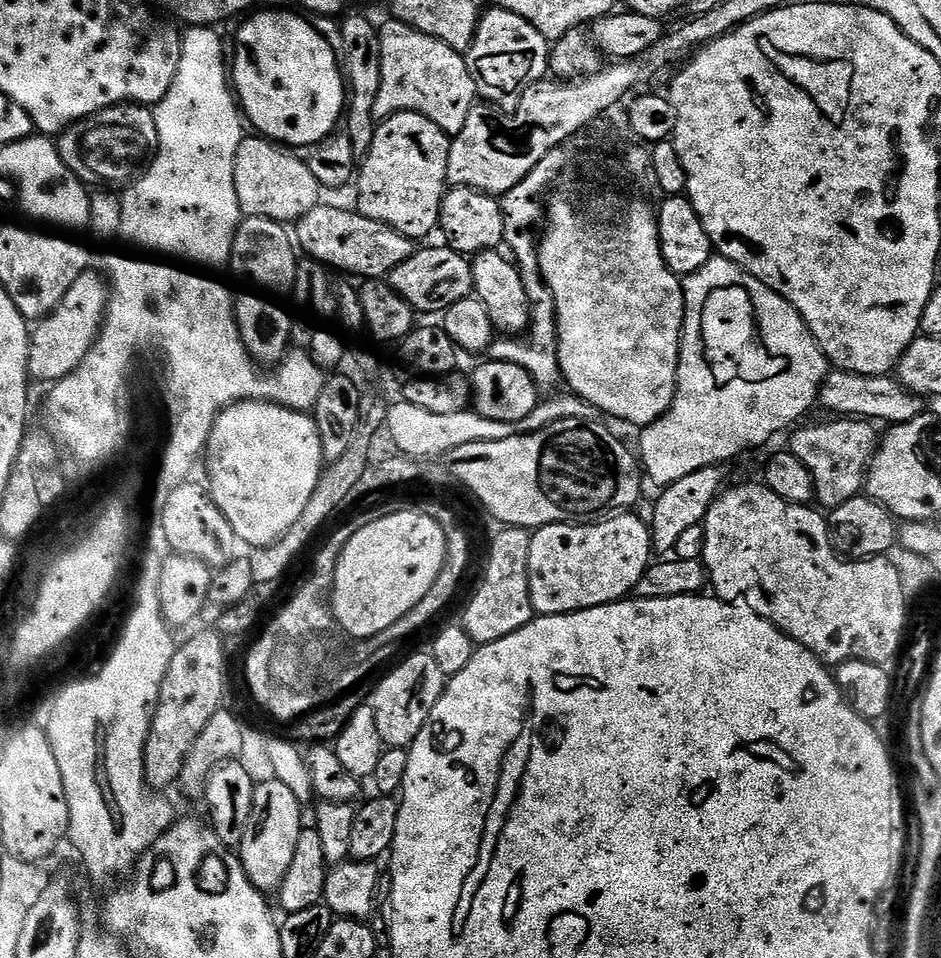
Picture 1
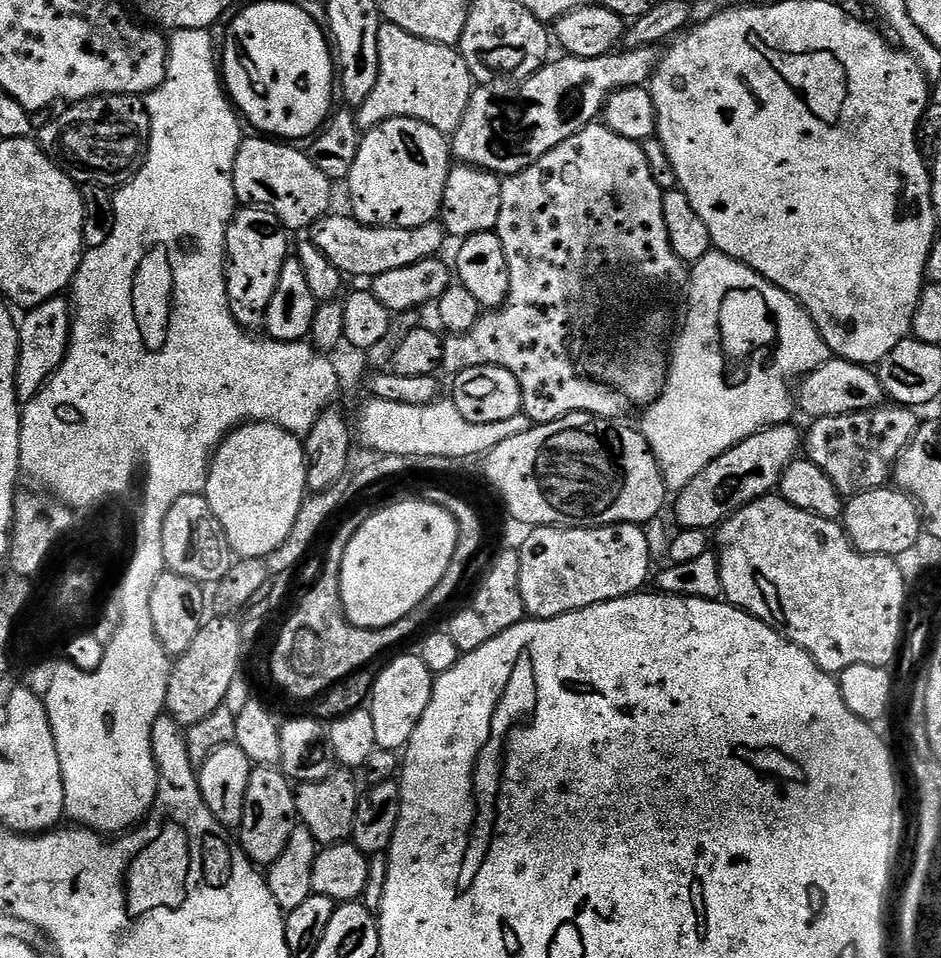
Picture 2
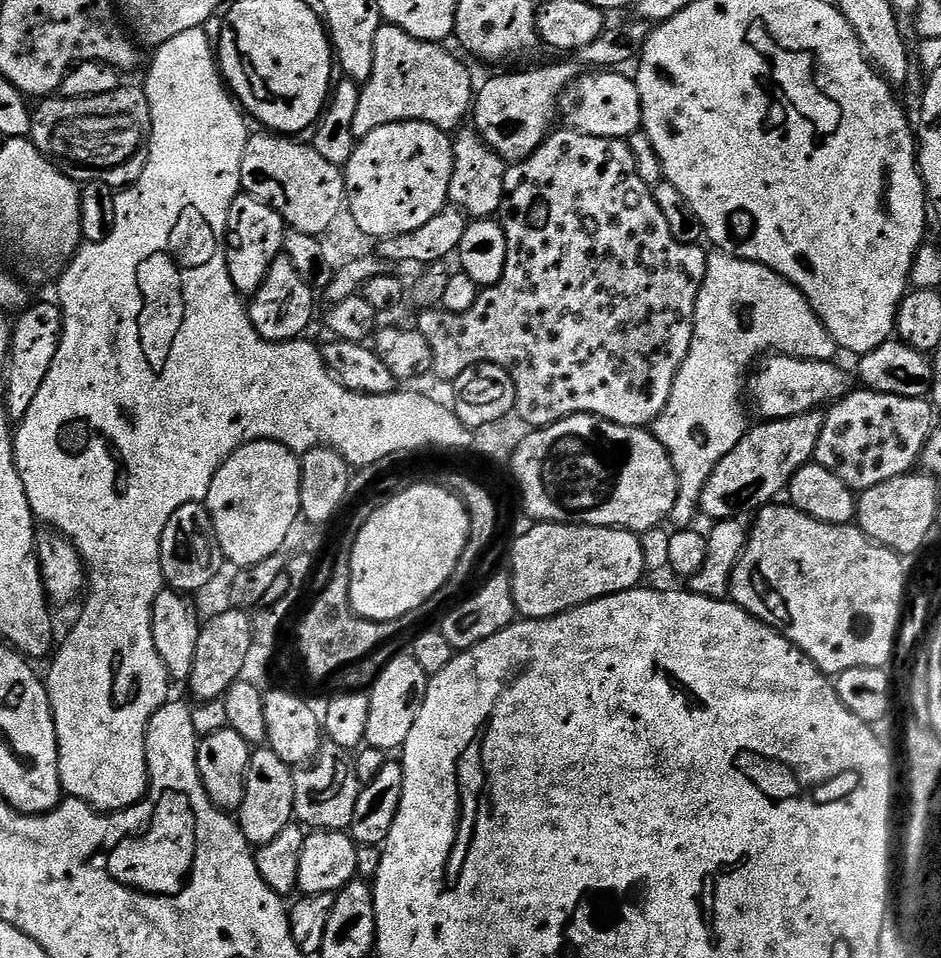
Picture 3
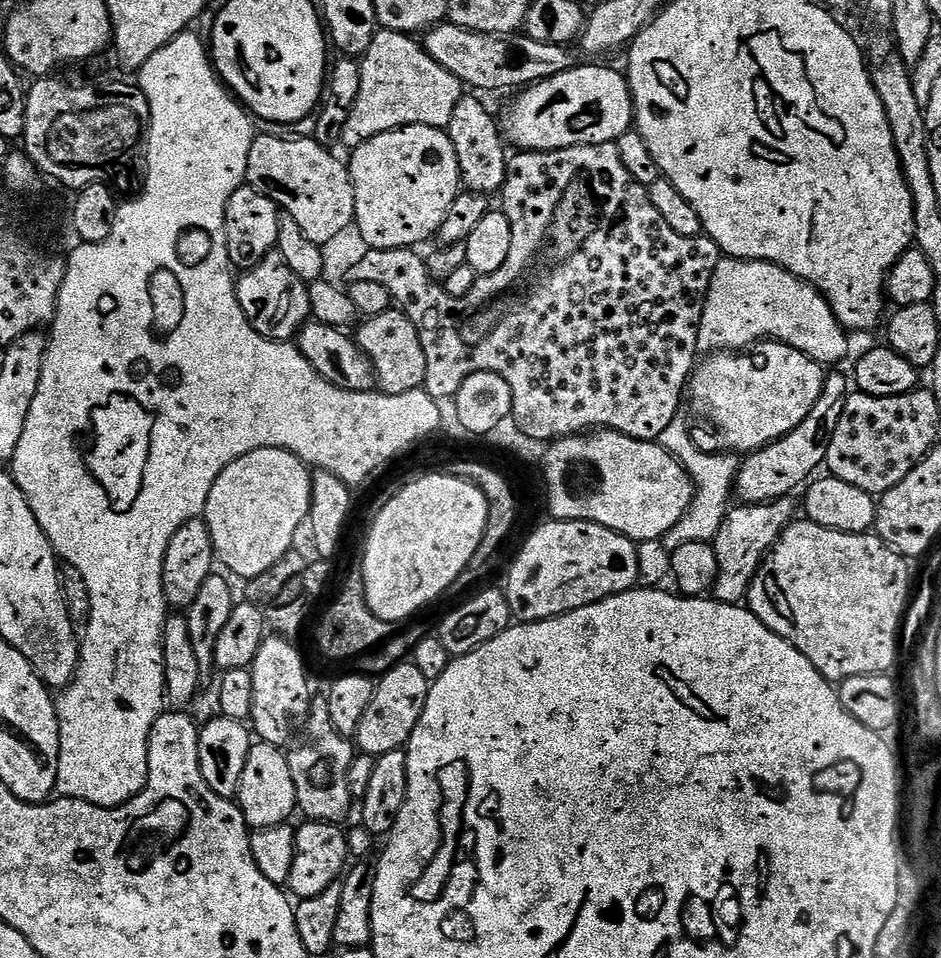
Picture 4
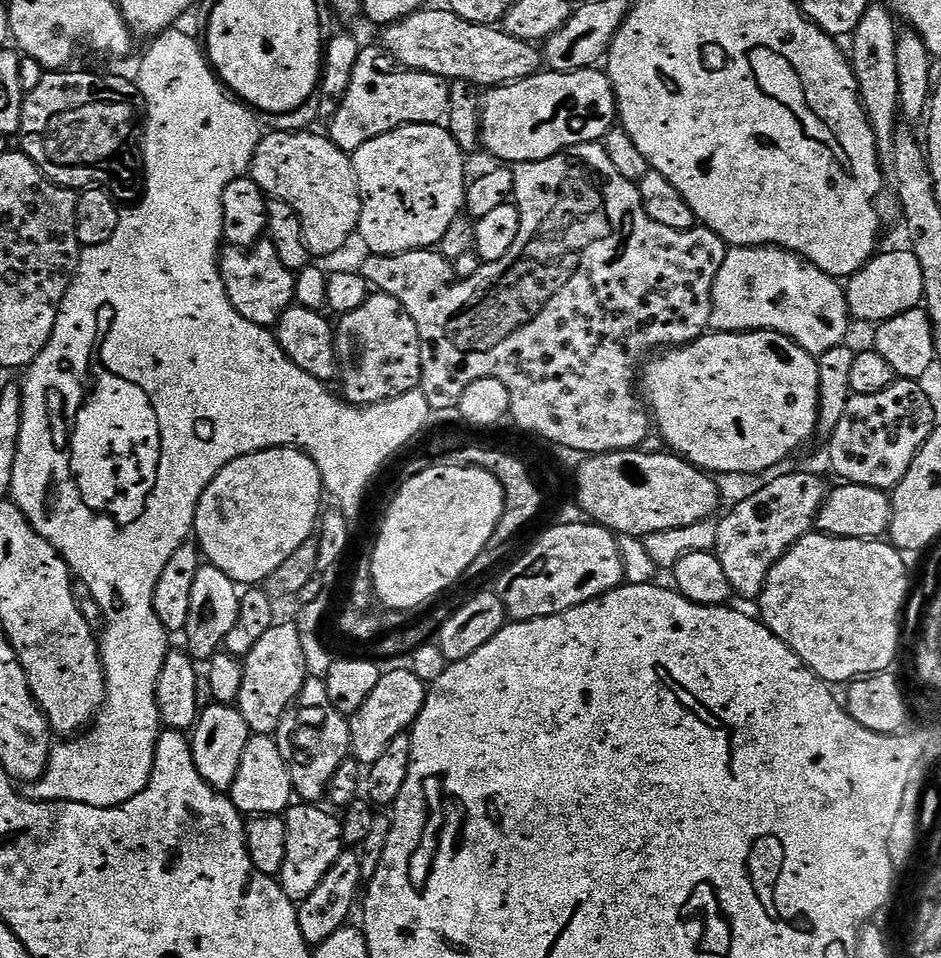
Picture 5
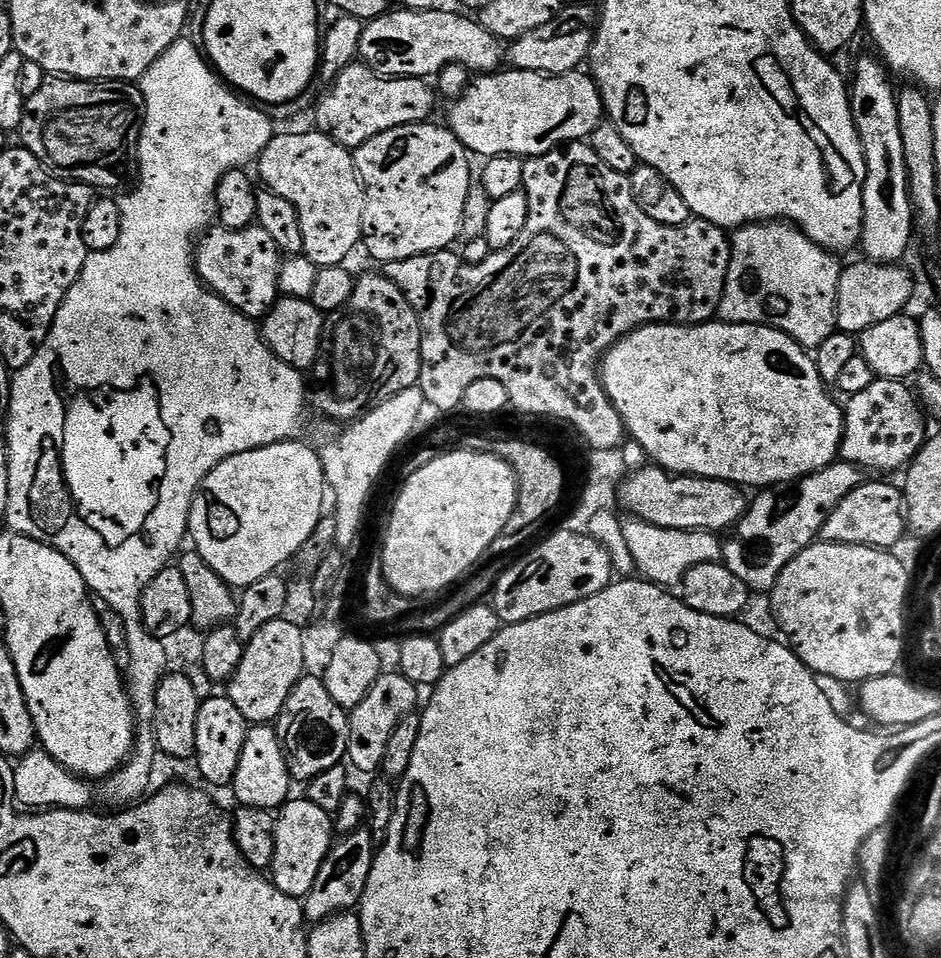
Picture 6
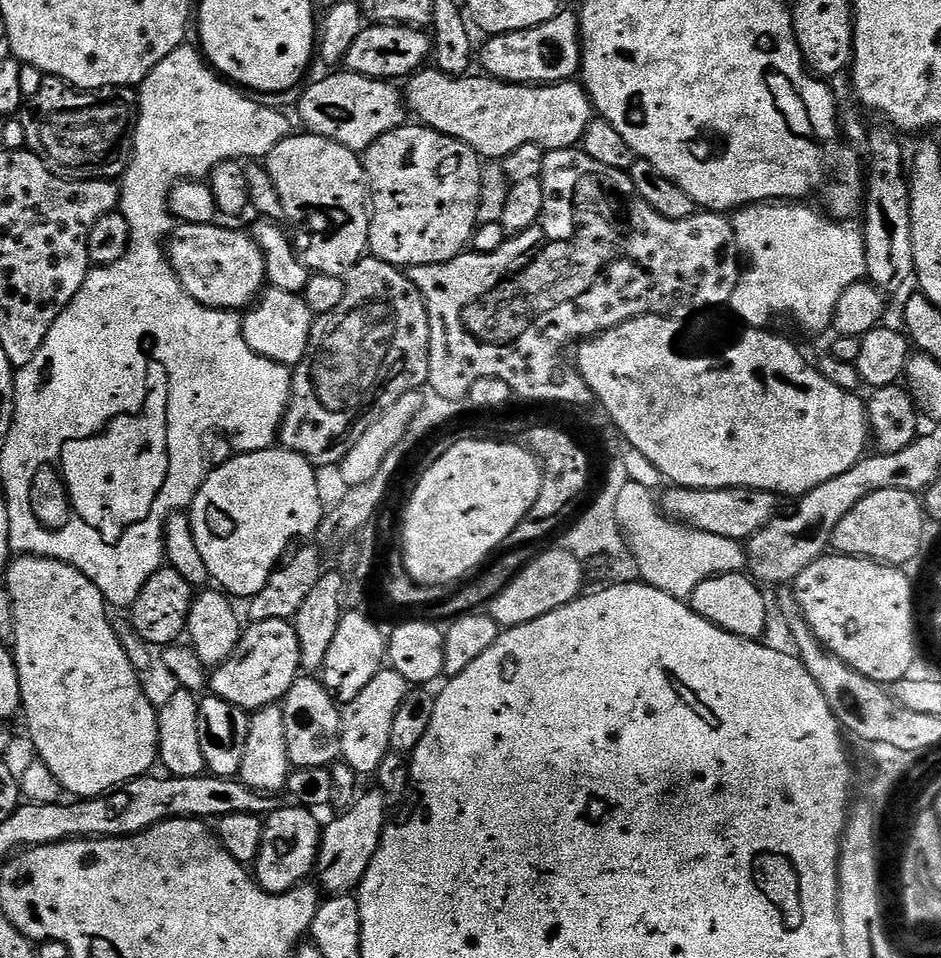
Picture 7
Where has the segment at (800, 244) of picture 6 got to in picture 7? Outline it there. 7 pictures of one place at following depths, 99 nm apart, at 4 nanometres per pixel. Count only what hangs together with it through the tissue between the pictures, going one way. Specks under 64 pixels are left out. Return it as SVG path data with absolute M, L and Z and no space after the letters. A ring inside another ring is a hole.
M765 202L763 204L750 204L746 208L739 209L731 217L732 225L736 231L738 238L738 246L742 257L742 271L740 273L740 281L732 295L732 303L730 311L741 321L741 325L749 328L759 328L761 330L769 327L768 319L771 316L789 316L796 324L801 324L808 332L824 332L832 328L832 319L834 318L834 310L838 306L838 298L842 298L842 294L846 294L846 290L850 286L861 283L865 279L868 267L866 266L866 246L864 245L864 233L859 227L855 228L855 223L841 222L827 214L819 207L807 208L804 202Z

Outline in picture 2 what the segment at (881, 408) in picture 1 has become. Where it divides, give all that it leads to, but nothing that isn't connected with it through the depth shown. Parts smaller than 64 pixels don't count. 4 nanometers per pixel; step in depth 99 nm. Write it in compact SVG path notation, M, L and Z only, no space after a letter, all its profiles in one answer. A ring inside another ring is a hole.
M829 358L823 366L803 377L798 384L798 408L812 420L854 414L862 410L879 408L885 403L884 387L879 375L871 367L849 360Z

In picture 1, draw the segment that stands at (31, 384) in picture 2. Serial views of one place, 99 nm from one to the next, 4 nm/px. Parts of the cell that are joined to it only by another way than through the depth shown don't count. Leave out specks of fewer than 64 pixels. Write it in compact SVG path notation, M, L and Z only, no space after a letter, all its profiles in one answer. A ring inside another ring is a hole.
M83 272L66 290L62 302L31 329L28 342L28 375L43 386L51 386L66 378L86 358L86 354L96 344L100 326L104 322L104 312L108 308L108 290L94 274Z

